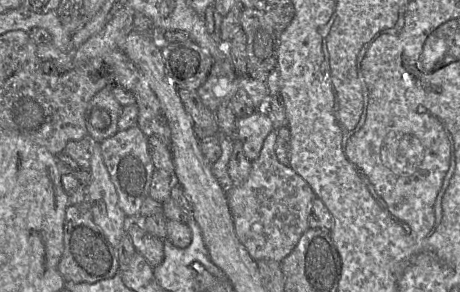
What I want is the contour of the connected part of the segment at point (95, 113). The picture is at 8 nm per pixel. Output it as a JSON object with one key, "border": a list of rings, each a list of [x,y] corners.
{"border":[[[107,85],[98,91],[89,101],[85,111],[88,137],[99,143],[119,131],[118,119],[123,106],[115,98],[112,86]]]}

